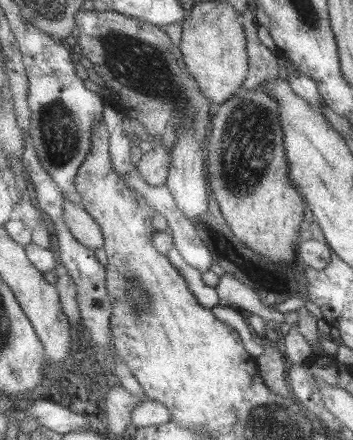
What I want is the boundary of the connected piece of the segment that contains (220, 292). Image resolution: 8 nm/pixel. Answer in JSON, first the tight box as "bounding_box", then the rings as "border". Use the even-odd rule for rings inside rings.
{"bounding_box":[214,275,284,326],"border":[[[225,275],[214,287],[217,296],[227,302],[227,306],[236,310],[247,310],[255,316],[260,316],[264,321],[272,326],[278,322],[283,322],[284,314],[274,308],[265,306],[255,290],[251,290],[235,277]]]}

